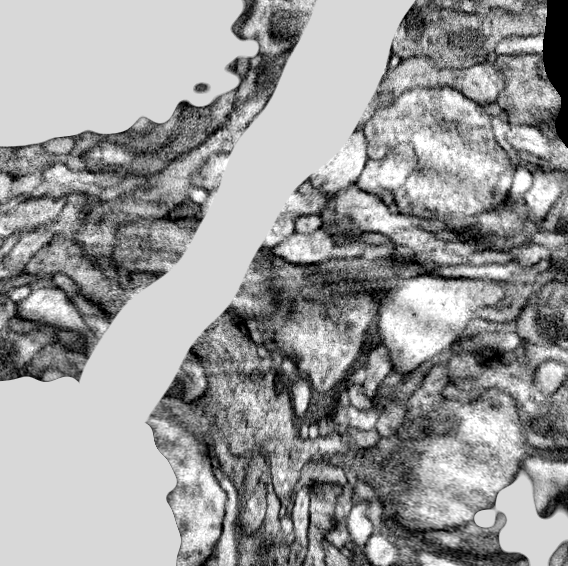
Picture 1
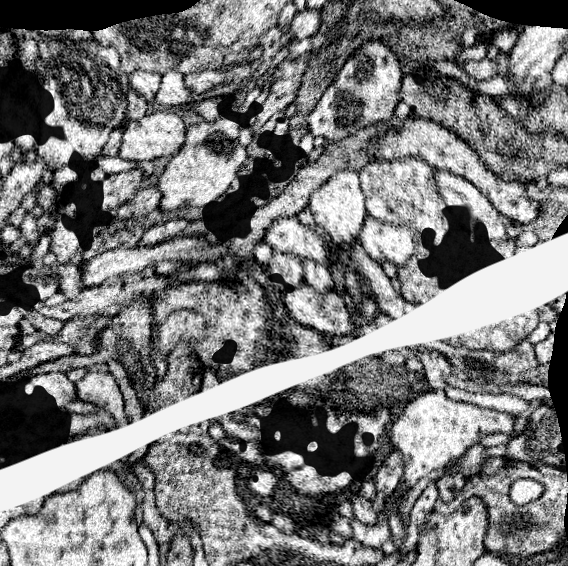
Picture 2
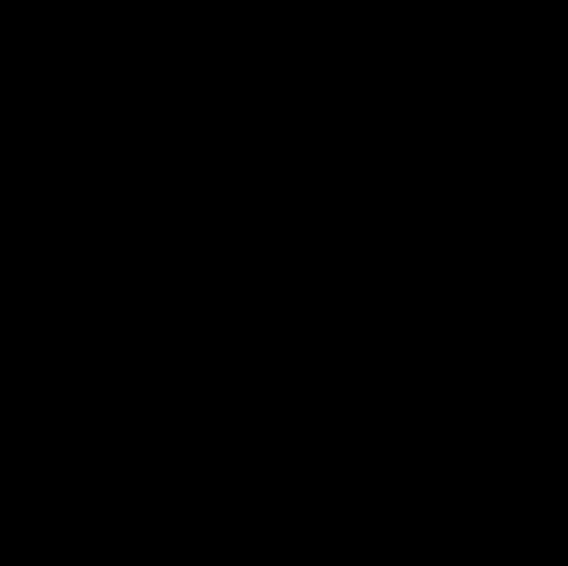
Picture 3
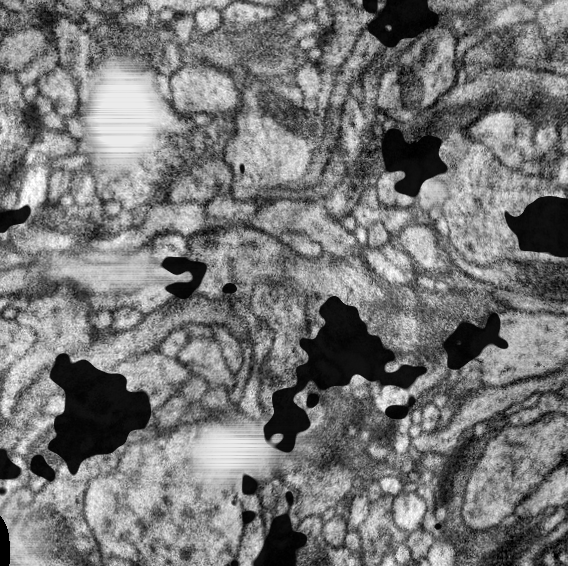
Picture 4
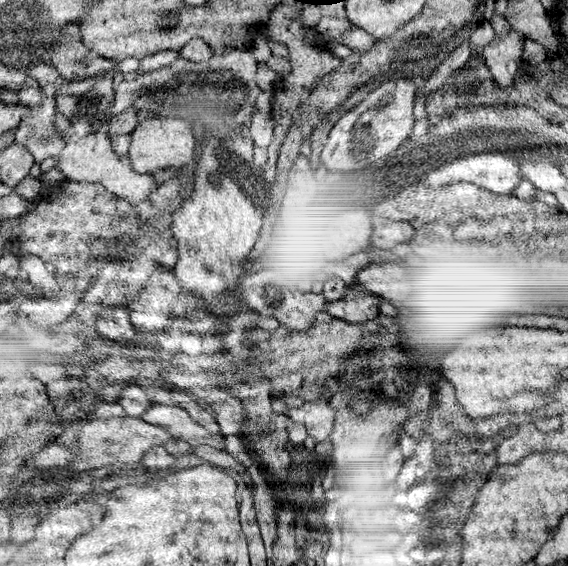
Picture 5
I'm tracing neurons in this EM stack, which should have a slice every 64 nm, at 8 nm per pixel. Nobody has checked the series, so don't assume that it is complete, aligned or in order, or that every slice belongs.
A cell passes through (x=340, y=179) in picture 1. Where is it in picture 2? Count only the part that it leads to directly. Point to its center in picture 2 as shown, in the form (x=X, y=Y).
(x=337, y=209)

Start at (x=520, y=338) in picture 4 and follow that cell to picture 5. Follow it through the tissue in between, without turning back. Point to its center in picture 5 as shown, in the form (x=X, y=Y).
(x=493, y=369)

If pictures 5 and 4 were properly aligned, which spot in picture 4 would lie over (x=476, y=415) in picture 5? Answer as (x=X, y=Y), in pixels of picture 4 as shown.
(x=504, y=386)

